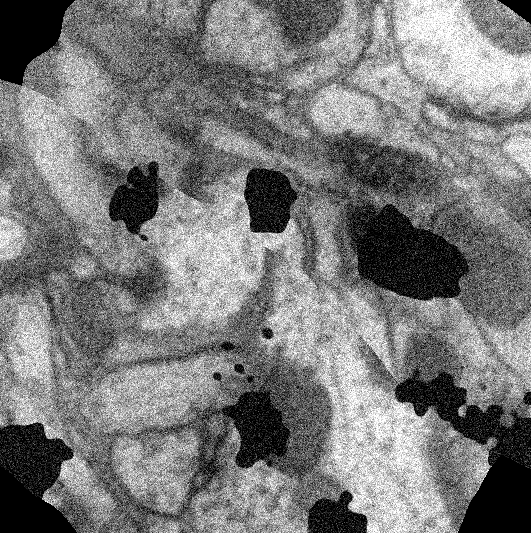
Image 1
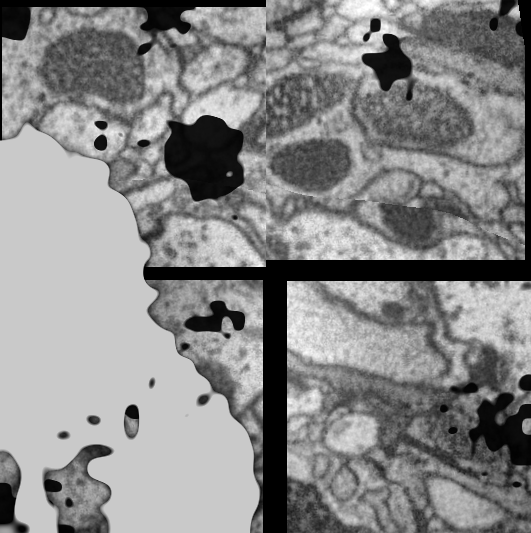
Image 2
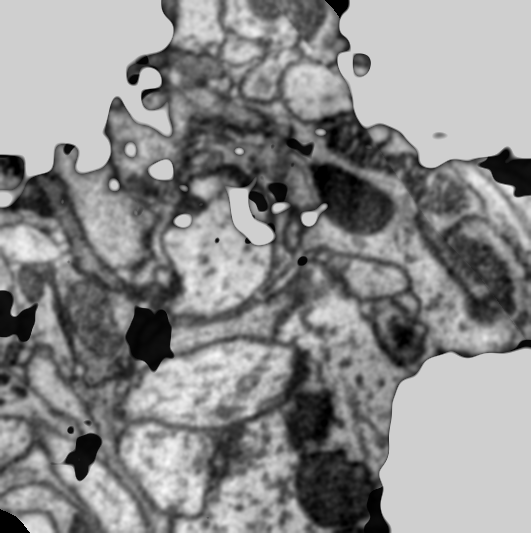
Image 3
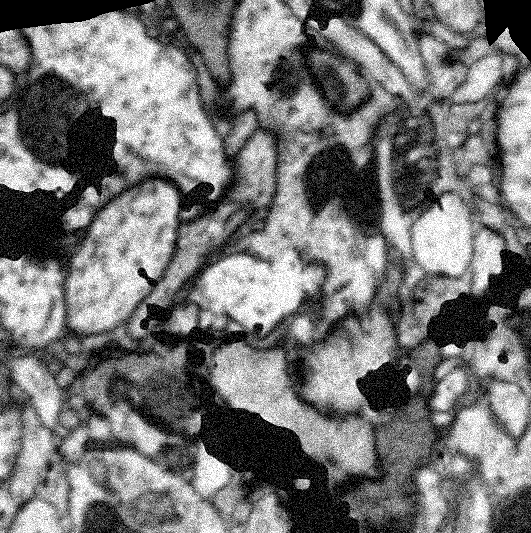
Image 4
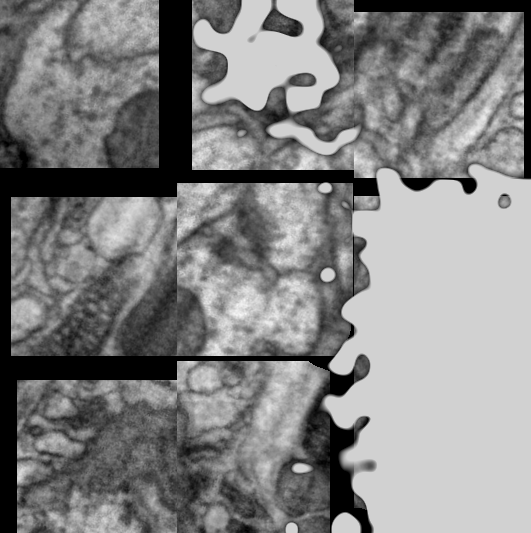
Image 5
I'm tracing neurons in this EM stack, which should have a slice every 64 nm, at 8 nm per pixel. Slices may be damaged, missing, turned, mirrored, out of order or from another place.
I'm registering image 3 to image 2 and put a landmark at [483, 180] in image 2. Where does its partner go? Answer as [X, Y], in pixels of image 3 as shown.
[461, 329]

